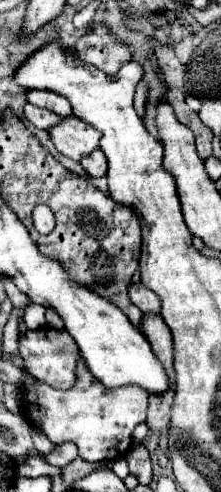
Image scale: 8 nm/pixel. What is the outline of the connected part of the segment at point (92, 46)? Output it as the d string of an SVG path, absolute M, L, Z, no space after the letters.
M94 24L76 44L76 54L106 74L116 74L133 56L116 38L108 34L104 24Z

